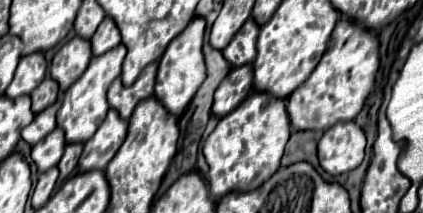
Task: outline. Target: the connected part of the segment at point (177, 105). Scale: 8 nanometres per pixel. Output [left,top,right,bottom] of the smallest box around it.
[155,17,205,115]

